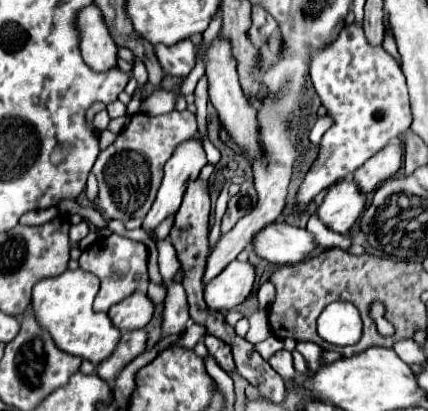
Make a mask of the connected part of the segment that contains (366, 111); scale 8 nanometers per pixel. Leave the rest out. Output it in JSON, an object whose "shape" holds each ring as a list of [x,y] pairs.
{"shape":[[[346,25],[340,37],[326,49],[312,55],[310,79],[334,125],[324,133],[316,161],[310,165],[290,211],[284,211],[282,221],[290,215],[300,215],[308,209],[314,197],[336,179],[352,175],[372,155],[384,149],[392,139],[400,137],[412,125],[406,79],[398,61],[384,51],[382,45],[370,47],[362,25]]]}

